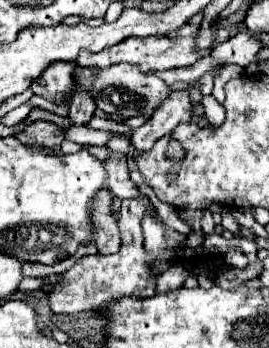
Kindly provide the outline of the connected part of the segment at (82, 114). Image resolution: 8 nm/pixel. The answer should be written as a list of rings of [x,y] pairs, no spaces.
[[[76,91],[70,107],[68,107],[68,119],[72,125],[88,125],[92,115],[94,115],[94,99],[90,97],[90,93],[84,91]]]

